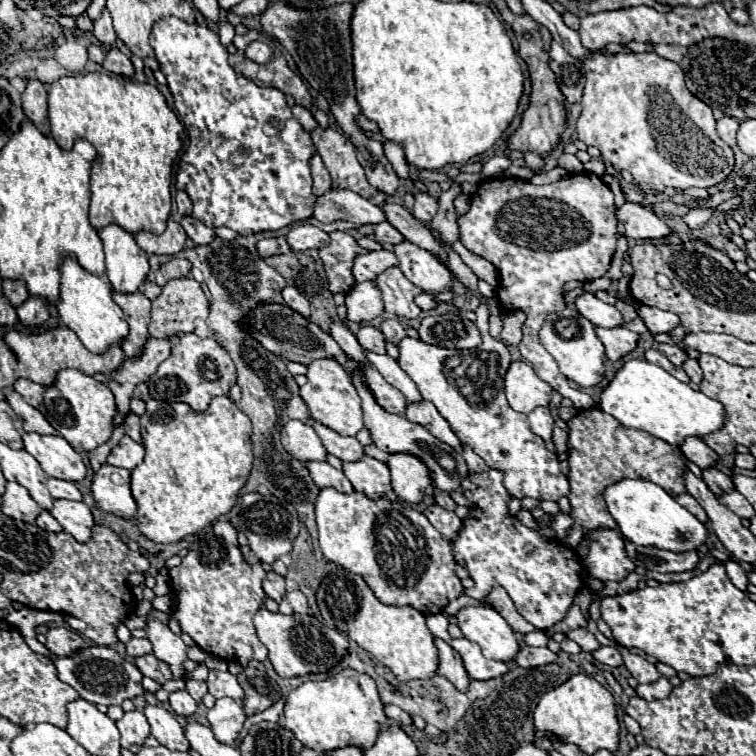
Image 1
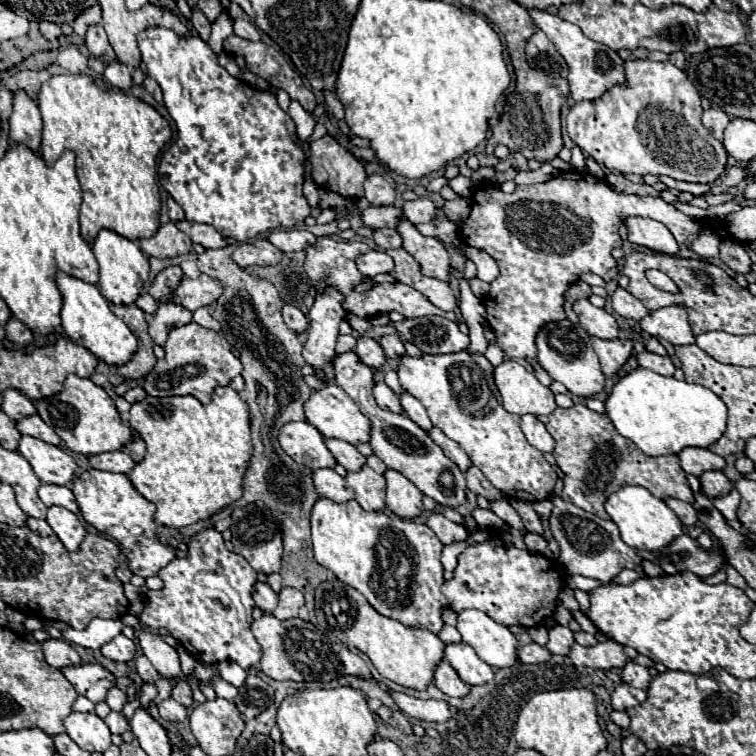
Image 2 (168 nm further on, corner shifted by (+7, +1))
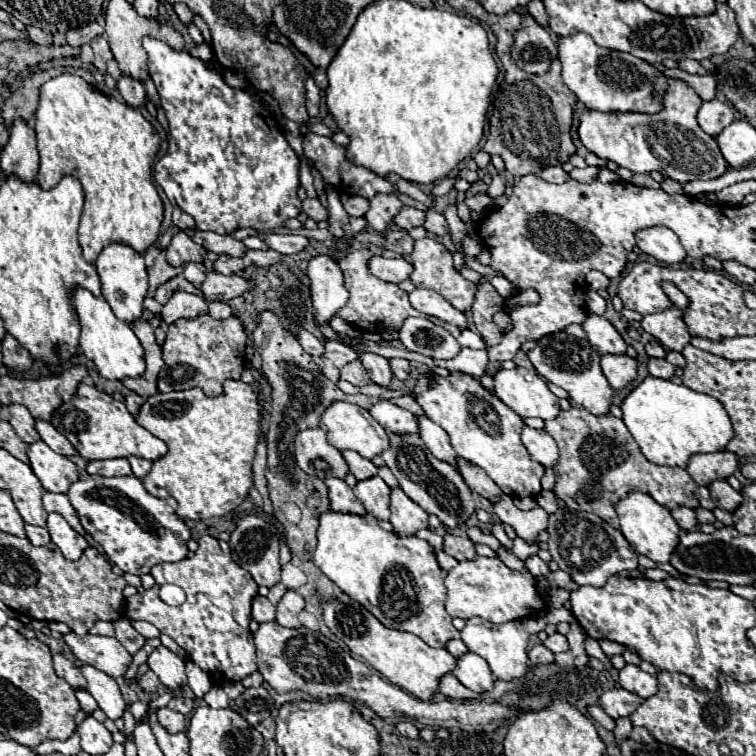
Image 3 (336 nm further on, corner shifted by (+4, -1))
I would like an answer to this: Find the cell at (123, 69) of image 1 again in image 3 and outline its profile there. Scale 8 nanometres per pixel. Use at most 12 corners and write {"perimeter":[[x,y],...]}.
{"perimeter":[[128,75],[118,79],[118,91],[130,107],[146,103],[144,85]]}

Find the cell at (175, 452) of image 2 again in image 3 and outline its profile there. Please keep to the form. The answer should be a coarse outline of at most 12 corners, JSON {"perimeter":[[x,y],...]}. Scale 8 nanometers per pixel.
{"perimeter":[[252,385],[156,393],[136,421],[168,445],[142,479],[182,519],[248,497]]}

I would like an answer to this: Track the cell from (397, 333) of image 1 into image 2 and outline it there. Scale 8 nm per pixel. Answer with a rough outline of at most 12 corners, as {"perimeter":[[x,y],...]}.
{"perimeter":[[383,335],[379,345],[389,359],[405,353],[397,335]]}

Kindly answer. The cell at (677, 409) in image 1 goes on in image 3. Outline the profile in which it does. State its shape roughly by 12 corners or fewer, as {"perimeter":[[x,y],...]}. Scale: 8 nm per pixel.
{"perimeter":[[646,377],[622,401],[644,457],[686,467],[734,437],[714,397]]}

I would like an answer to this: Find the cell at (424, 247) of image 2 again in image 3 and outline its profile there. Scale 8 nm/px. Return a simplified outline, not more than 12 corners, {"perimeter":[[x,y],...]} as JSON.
{"perimeter":[[420,239],[408,261],[410,281],[440,293],[466,313],[476,283],[466,281],[452,253],[436,239]]}

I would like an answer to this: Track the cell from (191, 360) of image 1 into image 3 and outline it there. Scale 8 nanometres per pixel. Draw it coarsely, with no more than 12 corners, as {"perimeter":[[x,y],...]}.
{"perimeter":[[238,315],[176,319],[162,345],[160,393],[240,379]]}

